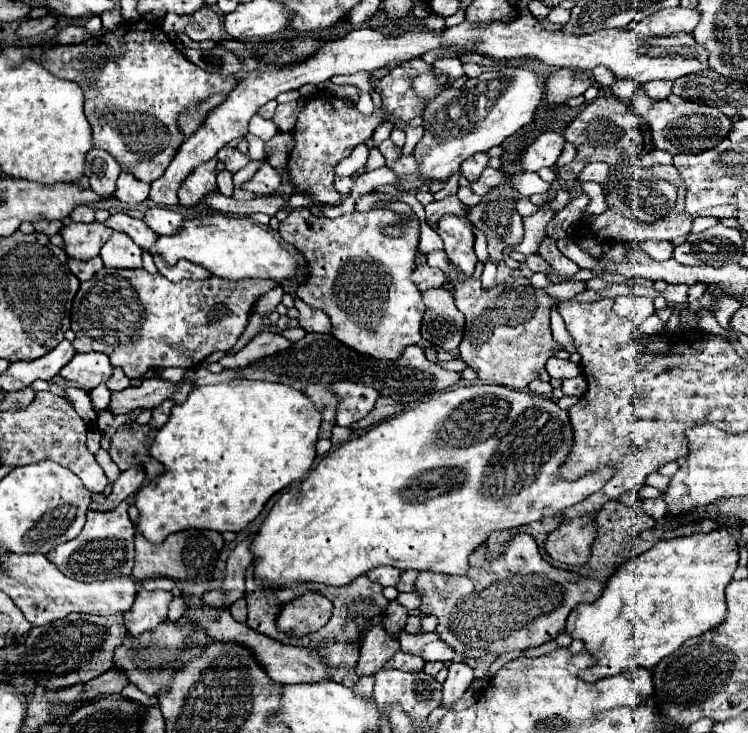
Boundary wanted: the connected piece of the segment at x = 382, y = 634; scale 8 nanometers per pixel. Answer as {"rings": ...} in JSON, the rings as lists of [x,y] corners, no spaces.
{"rings":[[[382,626],[368,630],[360,638],[360,660],[356,672],[360,676],[376,674],[398,652],[398,648],[398,642],[392,640]]]}

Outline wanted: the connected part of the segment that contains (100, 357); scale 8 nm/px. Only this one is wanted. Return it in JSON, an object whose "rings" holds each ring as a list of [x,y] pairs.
{"rings":[[[90,352],[90,354],[76,354],[62,370],[60,376],[76,382],[76,386],[84,390],[92,390],[98,384],[106,382],[112,376],[112,364],[108,356],[100,352]]]}

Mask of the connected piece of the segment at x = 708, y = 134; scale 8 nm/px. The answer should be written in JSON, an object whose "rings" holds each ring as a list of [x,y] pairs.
{"rings":[[[636,84],[634,96],[632,96],[632,106],[638,112],[640,118],[650,126],[652,130],[652,140],[656,148],[662,148],[670,154],[682,154],[682,152],[702,152],[706,148],[712,148],[718,144],[732,128],[732,120],[724,114],[718,114],[718,108],[704,106],[698,102],[690,102],[682,96],[670,94],[666,100],[652,100],[642,88],[644,84]]]}

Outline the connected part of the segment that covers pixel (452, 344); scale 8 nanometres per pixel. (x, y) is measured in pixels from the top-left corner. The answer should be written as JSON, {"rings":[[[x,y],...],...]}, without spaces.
{"rings":[[[430,288],[422,292],[422,300],[426,304],[422,338],[440,350],[458,350],[464,330],[464,316],[456,308],[454,298],[444,288]]]}

